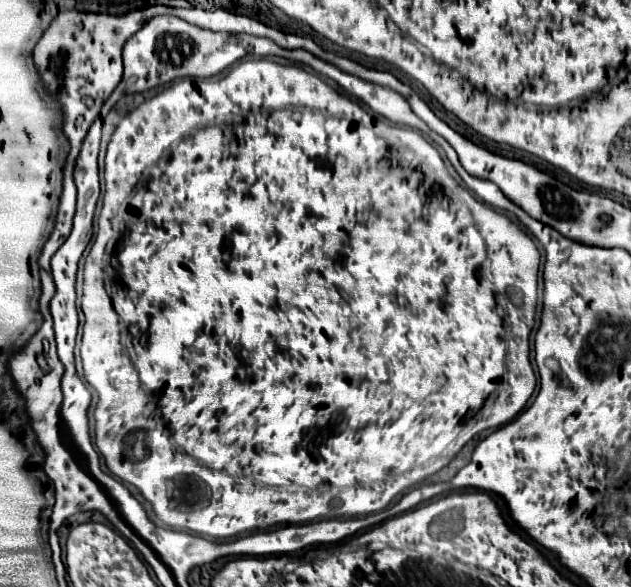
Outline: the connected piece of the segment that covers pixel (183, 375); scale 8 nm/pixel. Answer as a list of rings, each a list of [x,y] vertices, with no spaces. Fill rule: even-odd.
[[[253,59],[253,61],[241,61],[241,63],[239,63],[239,65],[235,65],[235,67],[233,67],[233,69],[231,69],[231,71],[229,71],[229,73],[227,73],[227,75],[223,75],[223,77],[221,77],[221,79],[181,79],[181,81],[177,81],[177,83],[173,83],[173,85],[171,85],[171,87],[167,87],[167,89],[163,89],[163,91],[159,91],[159,93],[157,93],[157,95],[155,95],[155,97],[151,97],[151,99],[147,99],[147,101],[143,101],[143,103],[141,103],[141,105],[139,105],[139,107],[135,107],[135,109],[133,109],[133,111],[131,111],[131,113],[127,113],[127,115],[125,115],[125,114],[120,114],[120,115],[119,115],[119,114],[118,114],[118,113],[115,113],[115,112],[111,112],[111,113],[109,113],[109,115],[108,115],[108,116],[107,116],[107,117],[106,117],[106,118],[104,118],[104,120],[103,120],[103,127],[102,127],[102,137],[101,137],[101,143],[100,143],[100,151],[99,151],[99,155],[98,155],[98,167],[99,167],[99,177],[100,177],[100,185],[101,185],[101,193],[100,193],[100,196],[99,196],[99,199],[98,199],[98,201],[97,201],[97,205],[96,205],[96,209],[95,209],[95,214],[94,214],[94,220],[93,220],[93,235],[94,235],[94,236],[95,236],[95,235],[96,235],[96,233],[97,233],[97,236],[98,236],[98,234],[99,234],[99,237],[97,237],[97,239],[95,239],[95,241],[94,241],[94,237],[93,237],[93,238],[92,238],[92,240],[91,240],[91,242],[89,242],[89,243],[88,243],[88,245],[87,245],[87,247],[86,247],[86,249],[85,249],[85,251],[84,251],[84,253],[83,253],[83,256],[82,256],[82,257],[81,257],[81,259],[80,259],[80,261],[79,261],[79,264],[78,264],[78,272],[77,272],[77,275],[76,275],[76,285],[75,285],[75,288],[76,288],[76,294],[77,294],[77,300],[80,300],[80,299],[81,299],[81,297],[82,297],[82,294],[83,294],[83,305],[76,305],[76,306],[77,306],[77,307],[78,307],[78,308],[77,308],[77,312],[78,312],[78,316],[79,316],[79,329],[78,329],[78,335],[77,335],[77,339],[76,339],[76,348],[75,348],[75,350],[74,350],[74,357],[75,357],[75,366],[76,366],[76,371],[77,371],[77,374],[78,374],[78,375],[79,375],[79,377],[80,377],[80,378],[83,378],[83,374],[84,374],[84,370],[83,370],[83,369],[85,369],[85,381],[86,381],[86,383],[88,383],[88,387],[89,387],[89,390],[90,390],[90,392],[91,392],[91,394],[92,394],[92,399],[93,399],[93,398],[94,398],[94,399],[95,399],[95,400],[96,400],[96,403],[95,403],[95,404],[94,404],[94,407],[93,407],[93,412],[90,412],[90,410],[91,410],[91,409],[90,409],[90,406],[89,406],[89,409],[88,409],[88,416],[89,416],[89,418],[91,418],[91,419],[92,419],[92,417],[93,417],[93,418],[94,418],[94,419],[95,419],[95,421],[96,421],[96,422],[95,422],[95,443],[97,443],[97,447],[99,447],[99,451],[101,451],[101,453],[103,453],[103,457],[105,457],[105,463],[107,463],[107,467],[109,467],[109,471],[111,471],[111,473],[113,473],[113,475],[117,475],[117,477],[119,477],[119,479],[123,479],[123,481],[127,481],[127,483],[131,483],[131,485],[135,485],[135,487],[137,487],[137,489],[139,489],[139,491],[141,491],[141,495],[143,495],[143,497],[145,497],[145,499],[143,499],[143,502],[144,502],[144,503],[143,503],[143,502],[141,502],[141,501],[139,501],[139,505],[141,505],[141,507],[143,507],[143,511],[145,511],[145,513],[147,513],[147,517],[149,517],[149,521],[151,521],[151,523],[155,523],[155,525],[157,525],[157,527],[163,527],[163,529],[173,529],[173,531],[185,531],[185,533],[189,533],[189,535],[199,535],[199,537],[205,537],[205,539],[211,539],[211,541],[215,541],[215,540],[214,540],[214,539],[229,539],[229,537],[237,537],[237,535],[241,535],[241,533],[247,533],[247,531],[261,531],[261,529],[267,529],[267,527],[273,527],[273,525],[283,525],[283,523],[309,523],[309,521],[317,521],[317,519],[337,519],[337,517],[361,517],[361,515],[369,515],[369,513],[377,513],[377,511],[381,511],[381,509],[385,509],[385,507],[387,507],[387,505],[389,505],[389,503],[391,503],[391,499],[393,499],[393,497],[397,497],[397,495],[399,495],[399,493],[403,493],[403,491],[405,491],[405,489],[409,489],[409,487],[413,487],[413,485],[417,485],[417,483],[421,483],[421,481],[425,481],[425,479],[427,479],[427,477],[429,477],[429,475],[433,475],[433,473],[437,473],[437,471],[439,471],[439,469],[443,469],[443,467],[445,467],[445,465],[447,465],[447,463],[449,463],[449,461],[451,461],[451,459],[453,459],[453,457],[455,457],[455,453],[457,453],[457,451],[459,451],[459,449],[461,449],[461,447],[463,447],[463,445],[465,445],[465,443],[467,443],[467,441],[469,441],[469,439],[472,439],[472,438],[473,438],[473,437],[474,437],[474,436],[475,436],[475,435],[477,435],[477,434],[479,434],[479,433],[480,433],[480,432],[482,432],[482,431],[485,431],[485,430],[487,430],[487,429],[493,429],[493,428],[494,428],[494,429],[495,429],[495,428],[499,428],[499,427],[501,427],[501,425],[503,425],[503,423],[509,423],[509,421],[511,421],[511,419],[515,419],[515,417],[517,417],[517,415],[519,415],[519,413],[521,413],[521,409],[523,409],[523,407],[525,407],[525,403],[527,403],[527,404],[526,404],[526,409],[527,409],[527,408],[529,408],[529,407],[530,407],[530,406],[531,406],[531,405],[532,405],[532,404],[533,404],[533,403],[534,403],[534,401],[535,401],[535,399],[536,399],[536,397],[537,397],[537,395],[538,395],[538,393],[539,393],[539,387],[540,387],[540,382],[539,382],[539,372],[538,372],[538,368],[537,368],[537,365],[536,365],[536,361],[535,361],[535,354],[536,354],[536,353],[535,353],[535,336],[536,336],[536,333],[537,333],[537,331],[538,331],[538,328],[539,328],[539,326],[540,326],[540,316],[541,316],[541,313],[536,313],[536,316],[535,316],[535,307],[537,307],[537,269],[539,269],[539,273],[540,273],[540,275],[541,275],[541,274],[542,274],[542,272],[543,272],[543,268],[544,268],[544,263],[545,263],[545,260],[544,260],[544,261],[542,261],[542,258],[543,258],[543,257],[544,257],[544,259],[545,259],[545,250],[544,250],[544,249],[543,249],[543,246],[542,246],[542,245],[541,245],[541,244],[540,244],[540,243],[537,243],[537,247],[538,247],[538,250],[539,250],[539,251],[540,251],[540,253],[541,253],[541,261],[540,261],[540,268],[539,268],[539,251],[537,251],[537,247],[535,247],[535,241],[534,241],[534,239],[533,239],[533,238],[532,238],[532,237],[529,237],[529,235],[527,235],[527,233],[525,233],[525,231],[524,231],[524,230],[523,230],[523,228],[522,228],[522,227],[521,227],[521,226],[520,226],[520,225],[519,225],[519,224],[518,224],[518,223],[516,223],[516,222],[513,222],[513,221],[512,221],[512,220],[510,220],[510,219],[507,219],[507,217],[505,217],[505,215],[501,215],[501,213],[499,213],[499,211],[495,211],[495,209],[491,209],[491,207],[487,207],[487,205],[485,205],[485,203],[481,203],[481,201],[477,201],[477,199],[475,199],[475,197],[471,197],[471,195],[467,195],[467,189],[463,189],[463,187],[461,187],[461,185],[459,185],[459,183],[457,183],[457,181],[455,181],[455,179],[453,179],[453,177],[451,177],[451,175],[449,175],[449,170],[448,170],[448,168],[445,168],[445,164],[451,164],[451,161],[449,161],[449,159],[447,159],[447,155],[445,155],[445,151],[443,151],[443,147],[441,147],[441,145],[437,145],[437,143],[435,143],[435,141],[433,141],[433,139],[431,139],[431,137],[429,137],[429,135],[427,135],[427,133],[423,133],[423,131],[419,131],[419,129],[413,129],[413,127],[409,127],[409,125],[399,125],[399,123],[393,123],[393,121],[389,121],[389,119],[387,119],[387,117],[383,117],[383,115],[379,115],[379,113],[375,113],[375,111],[373,111],[373,109],[371,109],[371,107],[369,107],[369,105],[365,105],[365,103],[363,103],[363,101],[361,101],[361,99],[357,99],[357,97],[353,97],[353,95],[349,95],[349,93],[347,93],[347,91],[345,91],[345,89],[343,89],[343,87],[341,87],[341,85],[339,85],[339,83],[337,83],[337,81],[333,81],[333,79],[329,79],[329,77],[327,77],[327,75],[321,75],[321,73],[317,73],[317,71],[315,71],[315,69],[311,69],[311,67],[309,67],[309,65],[305,65],[305,63],[297,63],[297,65],[291,65],[291,63],[289,63],[289,65],[281,65],[281,63],[275,63],[275,61],[269,61],[269,59]],[[105,239],[107,239],[107,244],[106,244],[106,247],[107,247],[107,245],[108,245],[108,242],[109,242],[109,241],[110,241],[110,240],[115,240],[115,246],[116,246],[116,247],[117,247],[117,270],[114,270],[114,267],[113,267],[113,265],[112,265],[112,264],[111,264],[111,260],[112,260],[112,258],[113,258],[113,252],[112,252],[112,251],[111,251],[111,252],[107,252],[107,250],[106,250],[106,248],[105,248],[105,245],[103,245],[103,243],[99,243],[99,241],[105,241]],[[104,261],[108,261],[108,262],[109,262],[109,263],[110,263],[110,265],[111,265],[111,266],[112,266],[112,268],[113,268],[113,271],[111,271],[111,270],[106,270],[106,271],[104,271],[104,269],[103,269],[103,267],[104,267]],[[327,449],[333,449],[333,455],[321,455],[321,453],[327,453]]]

